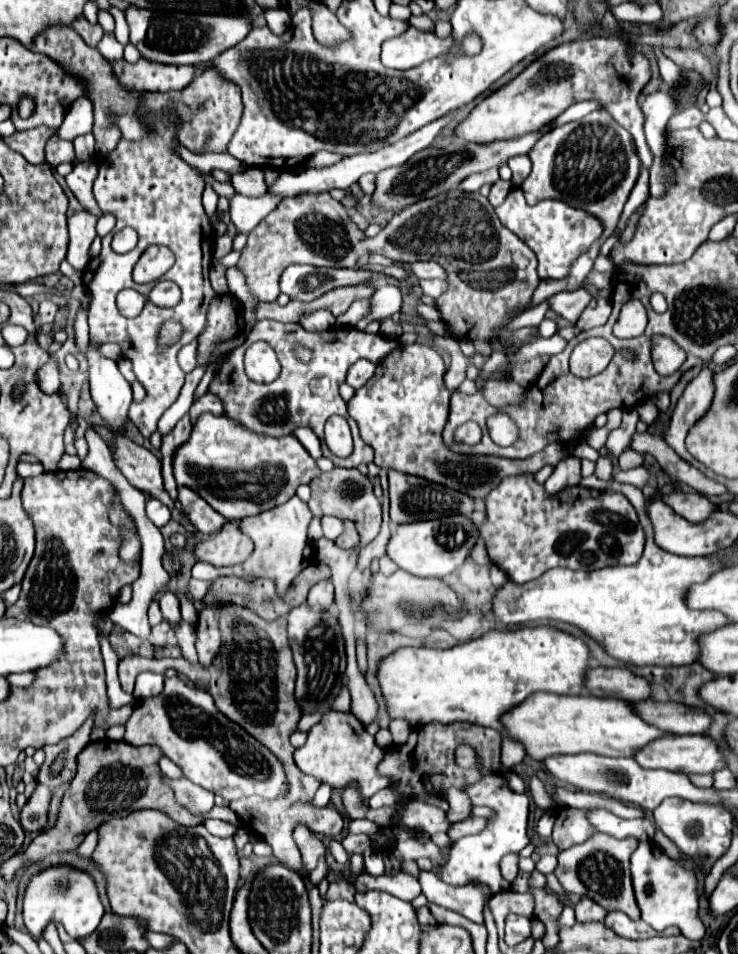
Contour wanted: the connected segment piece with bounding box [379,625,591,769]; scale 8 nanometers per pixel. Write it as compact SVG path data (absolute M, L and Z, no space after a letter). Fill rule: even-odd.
M519 627L515 631L487 631L485 635L467 641L463 645L455 645L451 649L413 649L403 647L383 659L379 665L379 683L383 689L383 697L389 707L389 715L407 719L411 725L425 725L431 721L453 723L453 721L469 721L475 725L491 727L501 733L503 749L501 759L505 767L515 767L525 759L525 747L509 737L505 725L501 723L503 715L513 707L521 705L529 695L537 691L559 693L559 695L581 695L585 689L585 677L589 671L589 647L583 639L573 637L565 631L553 631L551 627Z

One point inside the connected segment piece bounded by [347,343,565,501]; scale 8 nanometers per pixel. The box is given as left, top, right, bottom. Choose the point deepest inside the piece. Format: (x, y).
(401, 412)

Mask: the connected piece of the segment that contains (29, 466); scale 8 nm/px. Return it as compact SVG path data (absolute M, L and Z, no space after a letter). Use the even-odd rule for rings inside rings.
M19 461L17 464L17 475L22 478L37 476L44 472L44 468L41 463L29 463Z

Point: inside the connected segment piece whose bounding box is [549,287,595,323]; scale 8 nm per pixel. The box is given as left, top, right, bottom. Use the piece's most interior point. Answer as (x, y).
(569, 304)

